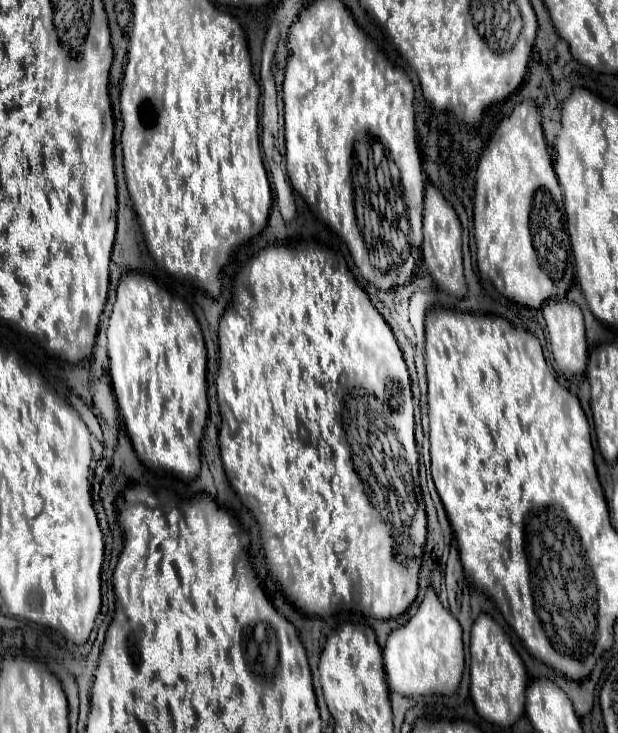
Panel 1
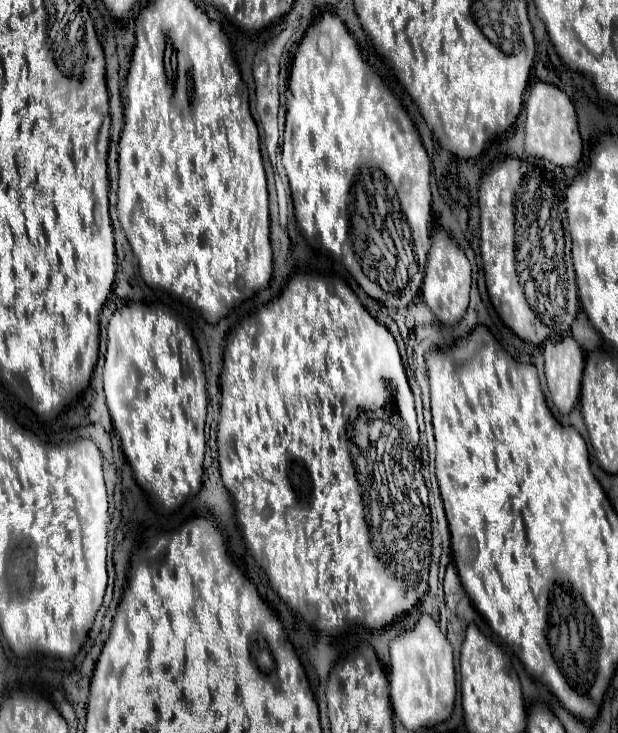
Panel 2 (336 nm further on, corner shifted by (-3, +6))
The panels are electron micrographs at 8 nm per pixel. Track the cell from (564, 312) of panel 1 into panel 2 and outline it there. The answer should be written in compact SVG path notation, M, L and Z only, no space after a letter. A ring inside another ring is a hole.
M567 336L561 340L547 340L545 344L545 378L549 388L549 398L559 414L569 414L579 400L581 372L583 372L583 352L579 344Z

